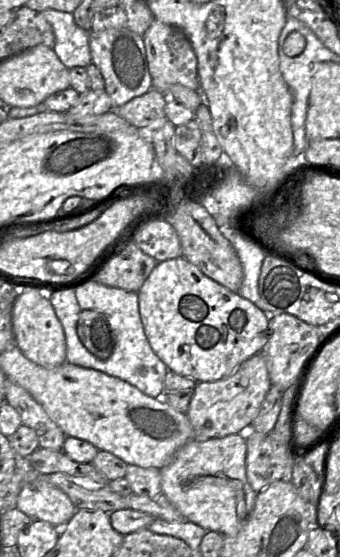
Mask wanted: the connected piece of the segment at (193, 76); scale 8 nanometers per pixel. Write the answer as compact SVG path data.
M154 20L143 36L153 88L167 92L174 84L197 91L200 87L197 58L191 42L179 29Z

